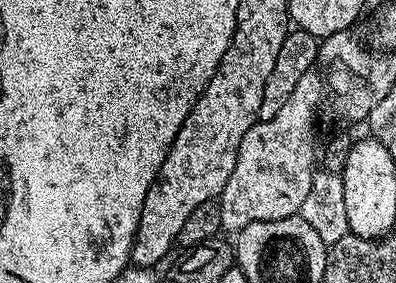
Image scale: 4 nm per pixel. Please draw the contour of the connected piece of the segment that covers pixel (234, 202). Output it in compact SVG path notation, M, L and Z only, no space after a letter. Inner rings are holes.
M307 72L302 74L298 87L274 118L257 119L250 130L246 130L246 138L242 138L242 146L238 146L234 174L230 174L230 182L226 182L218 198L222 214L220 226L225 233L241 232L250 222L274 222L299 213L318 170L316 128L312 123L323 100L325 103L326 84L321 73Z

